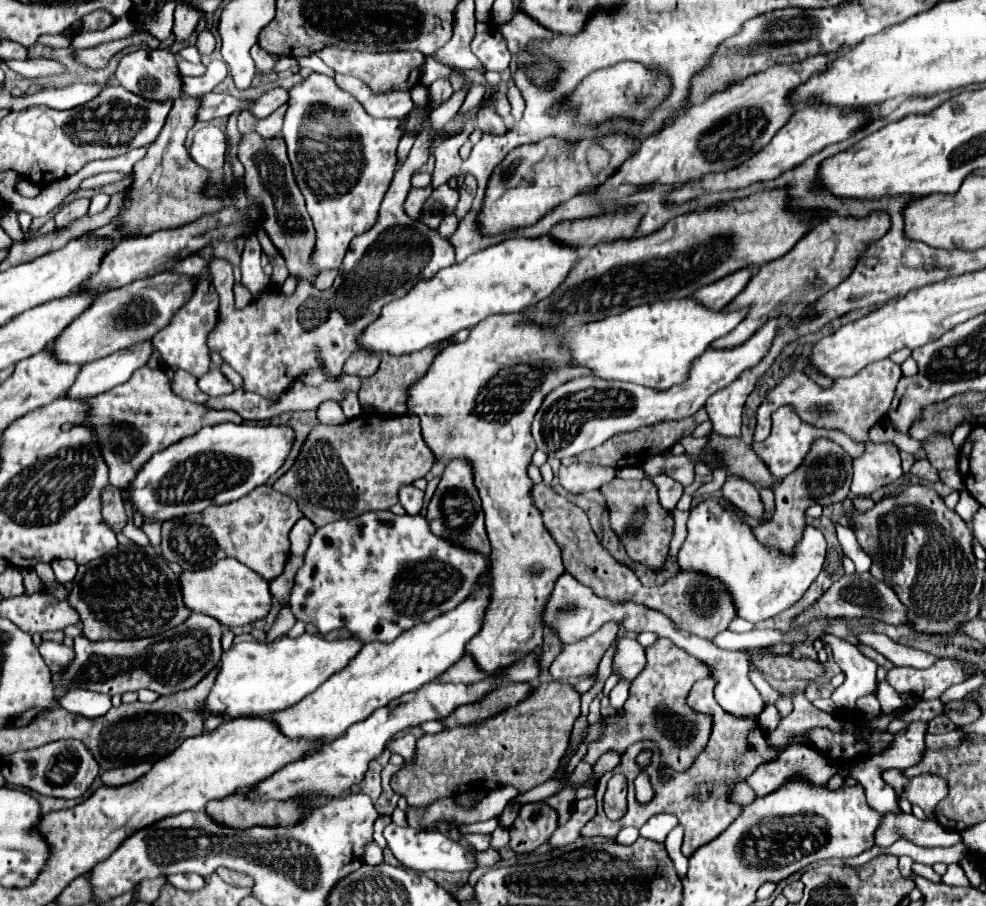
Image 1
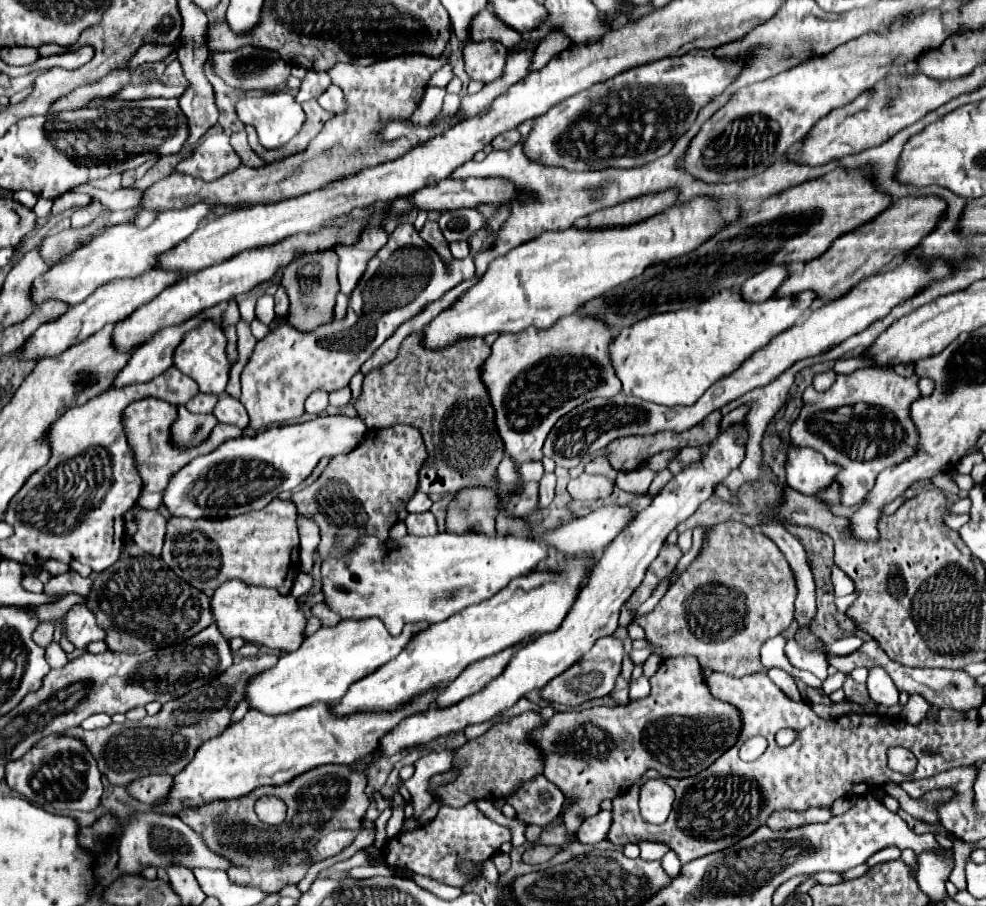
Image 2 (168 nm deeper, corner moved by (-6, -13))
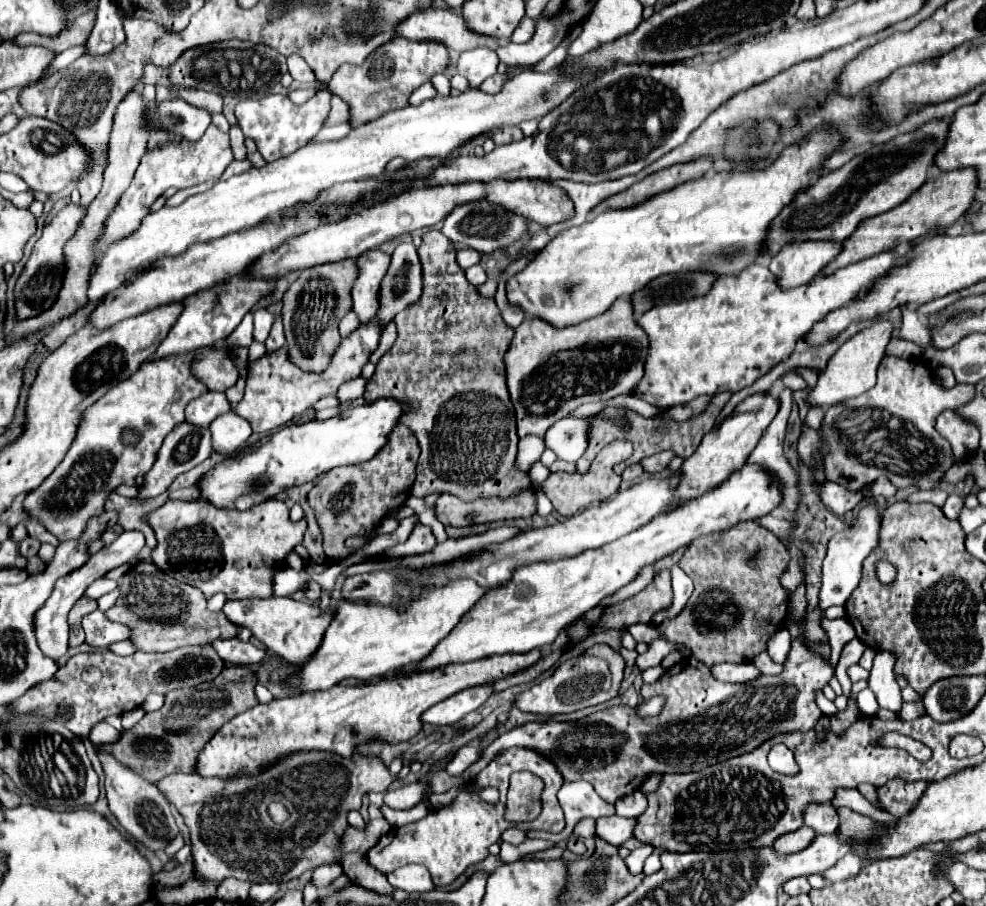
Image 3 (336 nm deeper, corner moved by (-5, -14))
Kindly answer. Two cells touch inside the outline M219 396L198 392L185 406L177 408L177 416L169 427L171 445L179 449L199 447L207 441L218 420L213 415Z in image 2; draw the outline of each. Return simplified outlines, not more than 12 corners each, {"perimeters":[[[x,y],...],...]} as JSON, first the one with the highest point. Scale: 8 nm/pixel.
{"perimeters":[[[198,392],[185,407],[189,413],[213,413],[217,394]],[[177,408],[169,427],[171,445],[199,447],[218,420]]]}

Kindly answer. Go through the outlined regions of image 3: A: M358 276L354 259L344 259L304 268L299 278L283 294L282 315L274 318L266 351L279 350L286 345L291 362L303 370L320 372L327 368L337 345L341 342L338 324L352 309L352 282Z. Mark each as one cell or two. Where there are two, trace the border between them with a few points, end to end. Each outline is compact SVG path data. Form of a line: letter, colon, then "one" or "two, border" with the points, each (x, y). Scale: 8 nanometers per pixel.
A: two, border (282, 315), (281, 320), (286, 344)

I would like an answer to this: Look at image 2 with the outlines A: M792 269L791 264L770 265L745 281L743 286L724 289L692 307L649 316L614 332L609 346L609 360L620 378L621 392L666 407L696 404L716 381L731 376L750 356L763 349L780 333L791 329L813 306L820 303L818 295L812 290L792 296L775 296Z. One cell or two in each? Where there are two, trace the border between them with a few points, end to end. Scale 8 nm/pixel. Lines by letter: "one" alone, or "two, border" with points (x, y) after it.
A: two, border (741, 286), (742, 295), (747, 300), (760, 301), (766, 297), (774, 296)

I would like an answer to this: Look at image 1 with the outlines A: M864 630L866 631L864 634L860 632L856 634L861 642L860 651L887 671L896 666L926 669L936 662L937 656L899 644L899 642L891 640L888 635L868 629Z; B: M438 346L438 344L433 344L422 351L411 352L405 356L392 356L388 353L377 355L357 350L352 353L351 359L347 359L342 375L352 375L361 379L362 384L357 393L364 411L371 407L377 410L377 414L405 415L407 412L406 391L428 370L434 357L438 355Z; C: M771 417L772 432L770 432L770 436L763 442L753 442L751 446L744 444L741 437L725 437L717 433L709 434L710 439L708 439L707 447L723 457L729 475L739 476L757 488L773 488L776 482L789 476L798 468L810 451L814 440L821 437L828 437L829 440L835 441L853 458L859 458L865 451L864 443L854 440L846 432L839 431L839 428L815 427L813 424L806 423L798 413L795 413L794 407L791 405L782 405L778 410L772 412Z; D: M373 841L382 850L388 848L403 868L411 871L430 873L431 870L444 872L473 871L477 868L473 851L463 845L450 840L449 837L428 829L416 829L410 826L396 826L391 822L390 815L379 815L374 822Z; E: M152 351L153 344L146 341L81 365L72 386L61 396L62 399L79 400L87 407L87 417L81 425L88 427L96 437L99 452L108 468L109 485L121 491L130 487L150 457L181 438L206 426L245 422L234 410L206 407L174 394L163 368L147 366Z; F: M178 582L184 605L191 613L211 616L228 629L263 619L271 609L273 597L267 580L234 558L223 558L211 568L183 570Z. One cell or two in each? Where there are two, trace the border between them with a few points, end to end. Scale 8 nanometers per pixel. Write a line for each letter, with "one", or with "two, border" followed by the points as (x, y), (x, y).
A: two, border (861, 644), (873, 647), (893, 666)
B: two, border (379, 355), (379, 364), (375, 371), (361, 379)
C: two, border (751, 446), (751, 449), (761, 459), (776, 481)
D: two, border (391, 823), (382, 830), (382, 836), (387, 843), (387, 847)
E: two, border (146, 365), (140, 366), (128, 379), (118, 385), (101, 393), (84, 397), (81, 401)
F: one

